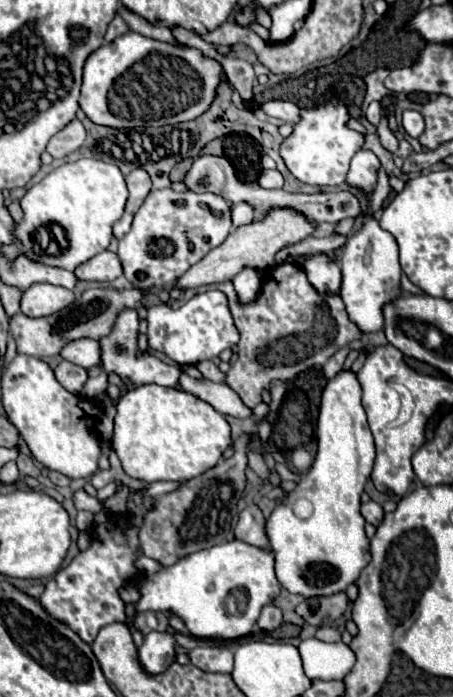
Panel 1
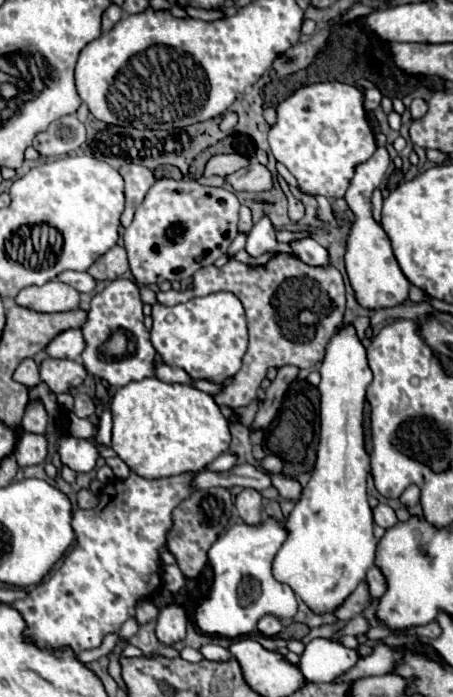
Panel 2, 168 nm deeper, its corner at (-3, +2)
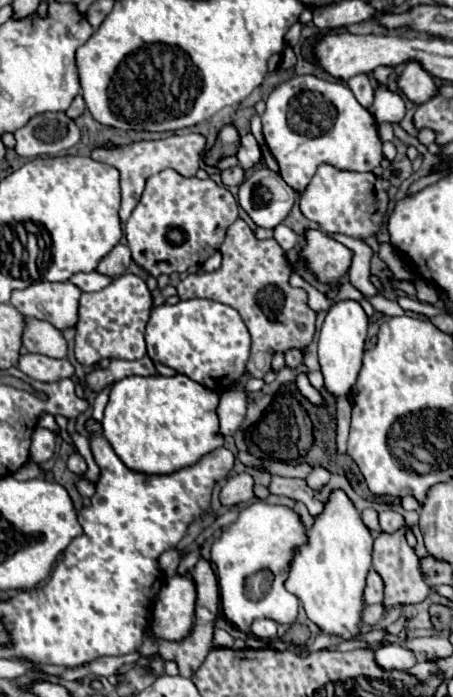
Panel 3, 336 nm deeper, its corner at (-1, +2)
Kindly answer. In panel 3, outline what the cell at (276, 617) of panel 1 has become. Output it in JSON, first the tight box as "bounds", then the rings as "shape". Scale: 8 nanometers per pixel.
{"bounds":[252,618,276,642],"shape":[[[262,618],[262,620],[256,620],[252,624],[252,634],[260,640],[266,640],[266,642],[274,642],[276,640],[276,622],[268,620],[268,618]]]}

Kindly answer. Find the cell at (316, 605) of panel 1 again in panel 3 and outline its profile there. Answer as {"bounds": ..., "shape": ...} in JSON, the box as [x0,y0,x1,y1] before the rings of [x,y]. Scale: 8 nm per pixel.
{"bounds":[364,570,384,604],"shape":[[[376,570],[368,572],[368,584],[364,590],[366,604],[378,604],[384,600],[384,582]]]}

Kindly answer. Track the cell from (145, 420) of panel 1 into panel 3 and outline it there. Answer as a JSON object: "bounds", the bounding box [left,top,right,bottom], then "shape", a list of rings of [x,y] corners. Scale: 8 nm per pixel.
{"bounds":[102,374,222,474],"shape":[[[184,374],[128,376],[112,386],[102,428],[116,456],[128,468],[144,474],[170,474],[196,464],[204,454],[222,446],[216,406],[218,394]]]}

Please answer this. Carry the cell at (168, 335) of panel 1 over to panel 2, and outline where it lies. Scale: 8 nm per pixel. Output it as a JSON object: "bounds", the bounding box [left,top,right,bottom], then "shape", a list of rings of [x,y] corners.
{"bounds":[150,292,248,382],"shape":[[[214,292],[176,306],[152,306],[154,326],[150,330],[156,352],[168,366],[184,368],[192,378],[222,382],[232,378],[242,364],[248,346],[242,302],[230,292]]]}

